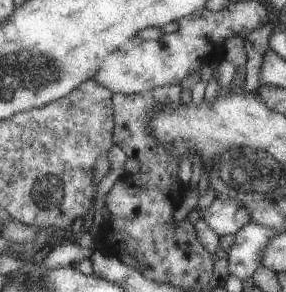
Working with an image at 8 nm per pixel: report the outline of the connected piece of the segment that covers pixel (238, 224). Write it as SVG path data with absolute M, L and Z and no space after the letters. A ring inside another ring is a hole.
M224 197L216 198L205 210L204 221L220 237L235 234L251 222L252 213L241 203Z

